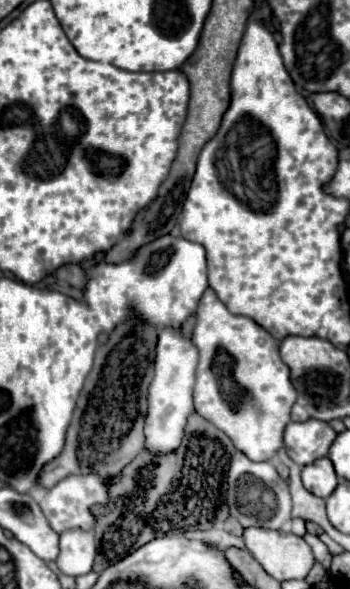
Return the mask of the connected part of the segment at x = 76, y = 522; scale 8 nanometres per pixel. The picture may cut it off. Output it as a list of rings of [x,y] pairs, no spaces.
[[[98,474],[66,476],[56,486],[52,486],[44,492],[40,508],[46,514],[46,520],[56,534],[62,534],[62,532],[72,530],[72,528],[94,530],[94,516],[96,514],[92,512],[92,508],[102,506],[102,510],[106,512],[106,504],[110,504],[110,496],[106,496],[106,488],[110,488],[108,482],[104,478],[100,478]]]

